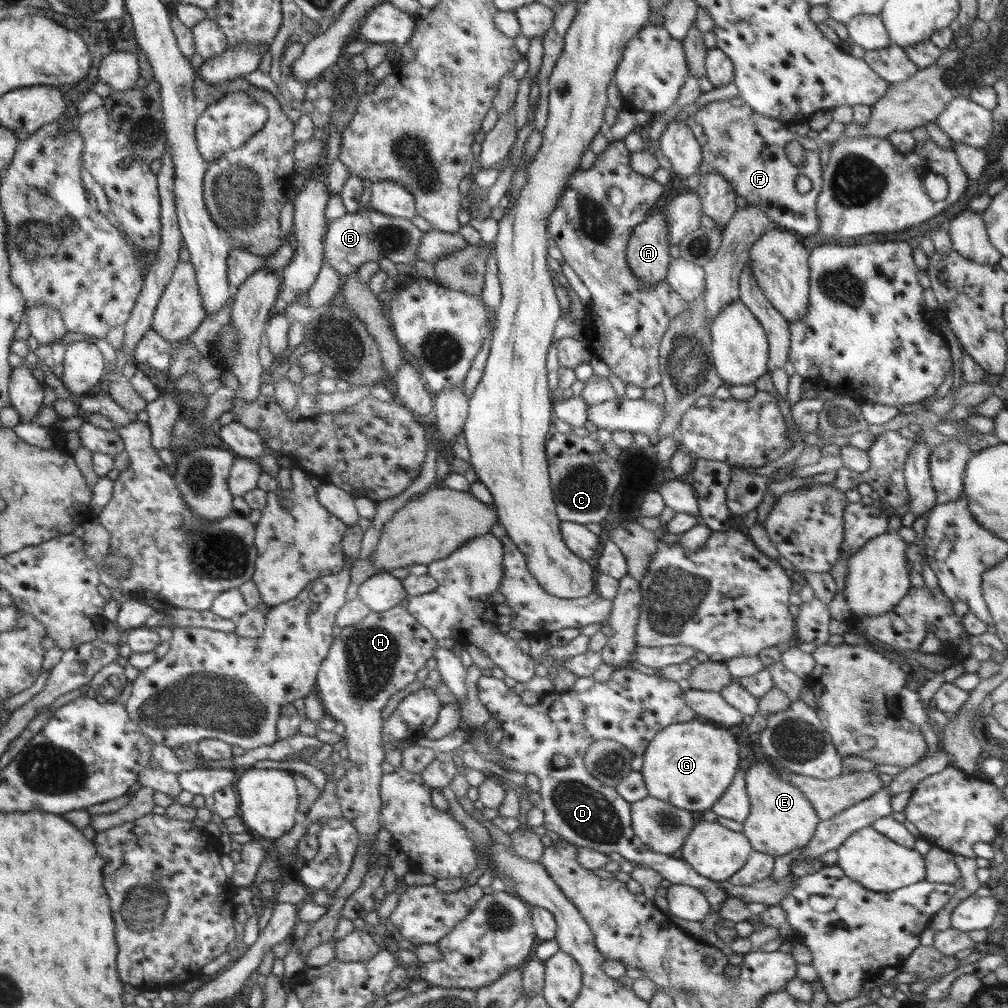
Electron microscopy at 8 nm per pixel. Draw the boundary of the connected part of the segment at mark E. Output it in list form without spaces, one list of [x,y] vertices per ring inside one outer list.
[[[763,756],[750,765],[745,773],[750,812],[740,829],[753,851],[770,856],[782,856],[804,847],[813,838],[817,824],[832,818],[858,801],[875,795],[884,787],[875,771],[843,773],[832,780],[824,780],[784,772],[775,768]]]

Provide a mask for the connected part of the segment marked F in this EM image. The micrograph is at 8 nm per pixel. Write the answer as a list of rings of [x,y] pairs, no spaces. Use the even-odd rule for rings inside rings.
[[[740,96],[708,102],[684,123],[692,130],[702,150],[702,164],[698,168],[701,175],[707,172],[721,174],[734,186],[738,197],[763,210],[773,227],[803,237],[817,234],[816,203],[823,187],[819,158],[821,143],[818,140],[790,132],[788,124],[751,110]],[[794,141],[806,151],[805,162],[801,166],[792,165],[785,154],[786,144]],[[800,174],[812,182],[811,191],[805,194],[796,190],[795,182]]]

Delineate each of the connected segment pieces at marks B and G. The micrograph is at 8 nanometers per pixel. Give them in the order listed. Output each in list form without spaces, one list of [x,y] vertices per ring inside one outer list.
[[[359,208],[356,214],[346,214],[327,224],[323,241],[324,263],[334,267],[342,278],[349,276],[365,263],[388,258],[398,264],[413,264],[417,260],[422,234],[411,220],[380,214],[374,209]]]
[[[696,719],[669,724],[659,730],[642,754],[644,762],[639,770],[648,794],[698,816],[710,810],[731,785],[739,769],[737,734],[736,729]]]

